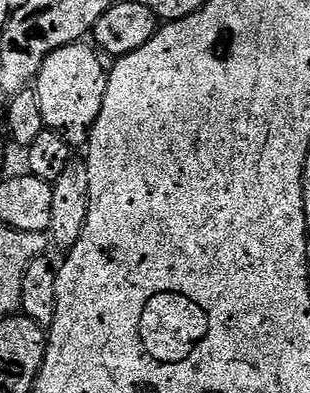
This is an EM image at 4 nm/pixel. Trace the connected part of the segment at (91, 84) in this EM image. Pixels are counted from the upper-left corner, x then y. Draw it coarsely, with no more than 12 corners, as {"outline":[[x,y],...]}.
{"outline":[[95,46],[54,49],[34,80],[45,128],[84,145],[106,97]]}

